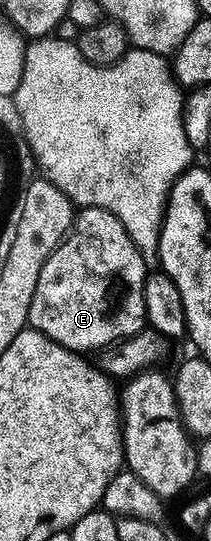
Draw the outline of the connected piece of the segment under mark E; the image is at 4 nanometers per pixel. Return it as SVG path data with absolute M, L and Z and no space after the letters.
M80 207L72 229L38 273L27 326L77 353L107 347L145 330L143 287L146 268L130 233L101 207Z

